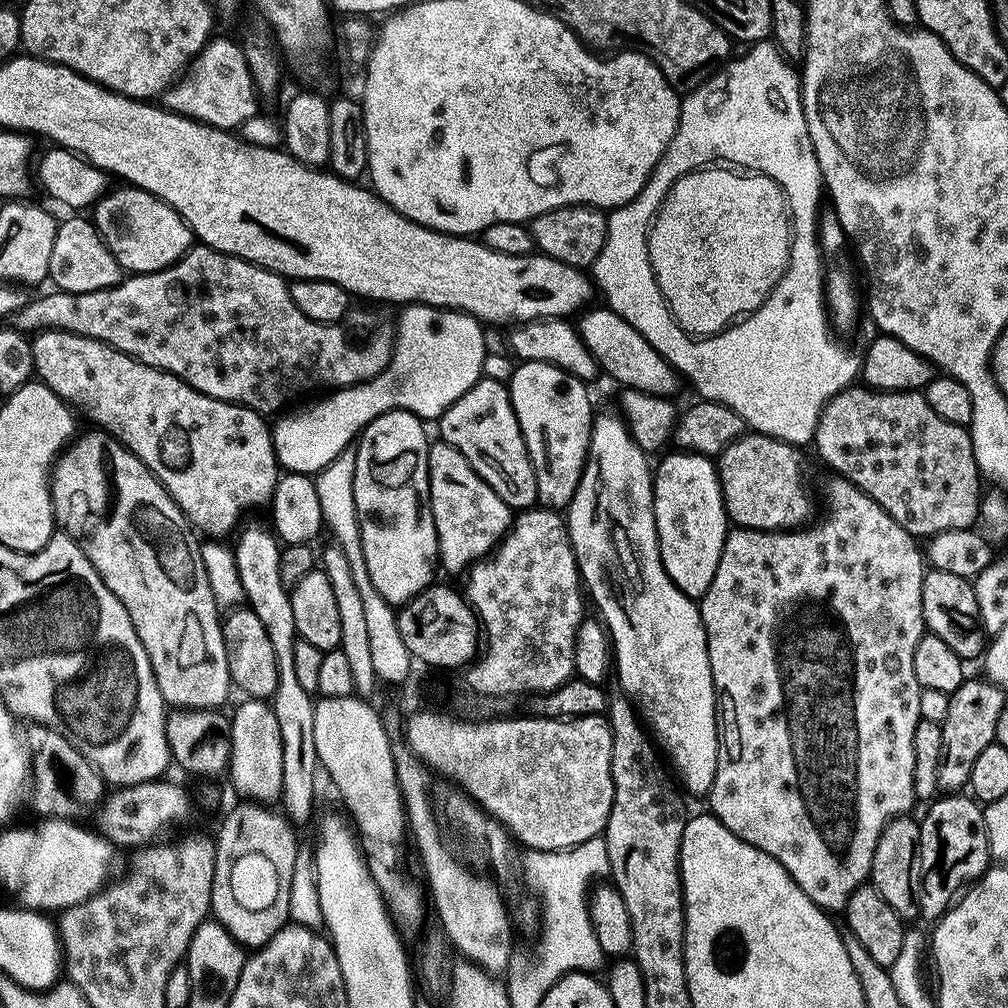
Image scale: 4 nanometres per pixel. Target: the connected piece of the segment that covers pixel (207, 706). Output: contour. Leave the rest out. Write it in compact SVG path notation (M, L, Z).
M94 431L96 432L90 436L81 435L56 462L56 467L52 473L52 504L56 508L56 523L79 544L81 550L86 554L86 558L90 558L94 570L98 570L98 574L106 582L108 589L122 602L122 606L126 606L126 610L134 622L134 630L138 630L138 638L142 642L142 646L146 646L146 654L150 654L150 662L154 666L154 674L165 705L176 710L190 712L223 709L223 704L231 698L232 692L234 693L234 685L228 665L228 647L224 641L222 615L220 616L222 608L216 602L214 590L211 588L211 578L208 577L206 566L203 564L201 541L196 541L197 533L188 517L174 503L172 495L157 480L156 475L148 469L148 466L132 452L129 452L119 440L109 435L107 431Z

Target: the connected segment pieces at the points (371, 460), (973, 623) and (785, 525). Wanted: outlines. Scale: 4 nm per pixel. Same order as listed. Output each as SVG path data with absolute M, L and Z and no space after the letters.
M393 410L385 412L369 425L358 440L360 449L354 457L355 476L354 498L357 502L357 513L360 516L361 540L365 548L366 565L370 578L377 588L378 594L388 605L403 606L423 594L427 588L433 587L438 572L440 547L438 534L434 526L434 514L430 502L430 470L428 469L428 453L430 439L425 421L412 412Z
M931 569L923 582L922 608L925 629L931 635L942 638L946 646L958 654L960 660L971 662L983 655L986 636L979 621L980 611L975 585L971 581L956 574Z
M745 434L718 457L724 509L737 529L750 532L800 530L812 516L812 500L804 481L804 456L795 444L769 436Z

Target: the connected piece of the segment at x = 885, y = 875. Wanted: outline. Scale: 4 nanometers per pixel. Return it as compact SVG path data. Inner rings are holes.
M900 817L888 824L879 840L872 867L871 883L882 894L882 898L894 907L895 912L906 922L920 915L920 893L922 889L921 823L913 817Z

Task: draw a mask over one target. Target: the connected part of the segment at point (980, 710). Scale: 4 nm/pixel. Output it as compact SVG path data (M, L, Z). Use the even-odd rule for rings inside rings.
M984 678L969 679L959 690L951 693L949 713L942 724L942 766L938 766L938 786L944 794L960 794L971 785L974 766L986 748L996 743L998 722L1002 718L1002 710L1006 707L1005 689L991 684Z

